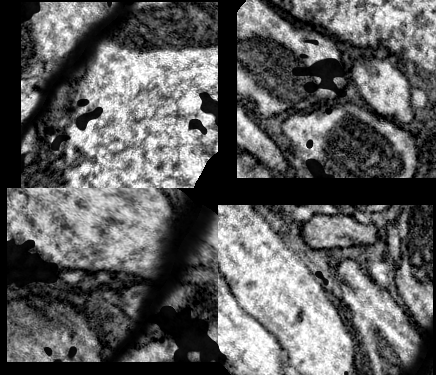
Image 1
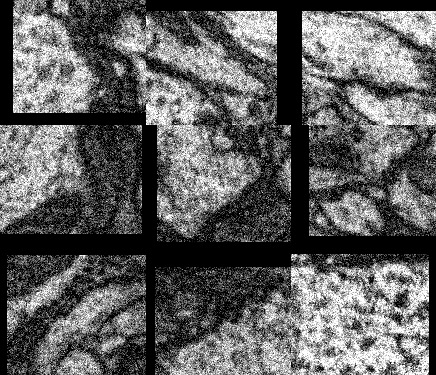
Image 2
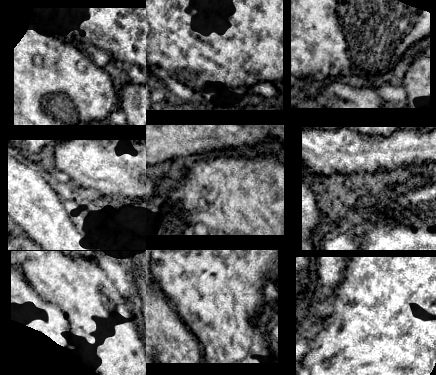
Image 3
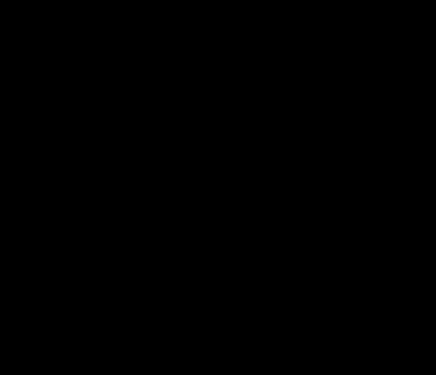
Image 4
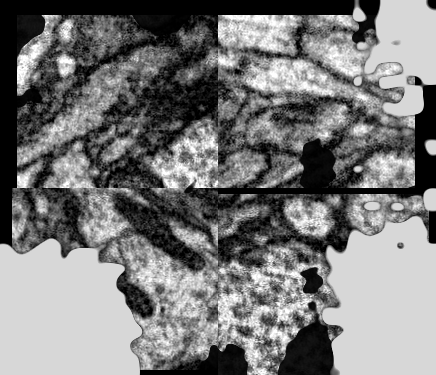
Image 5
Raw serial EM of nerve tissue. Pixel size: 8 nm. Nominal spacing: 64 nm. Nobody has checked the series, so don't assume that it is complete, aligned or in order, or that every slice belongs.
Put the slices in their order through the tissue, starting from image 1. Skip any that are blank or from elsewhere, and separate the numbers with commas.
1, 2, 3, 5

